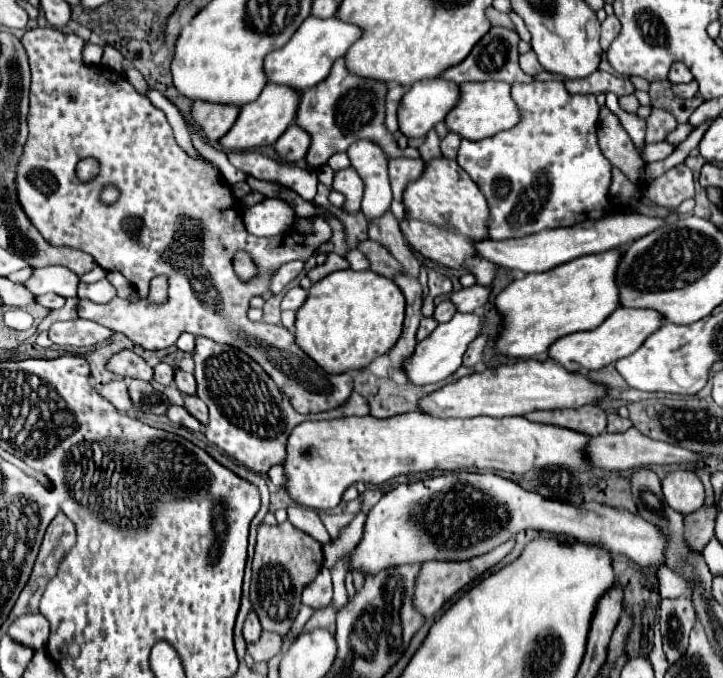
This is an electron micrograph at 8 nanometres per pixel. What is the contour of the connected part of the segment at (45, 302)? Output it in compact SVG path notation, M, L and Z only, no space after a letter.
M44 294L44 296L38 296L36 302L42 304L44 308L48 308L48 310L56 310L56 308L62 308L66 300L60 298L60 296L56 296L56 294Z

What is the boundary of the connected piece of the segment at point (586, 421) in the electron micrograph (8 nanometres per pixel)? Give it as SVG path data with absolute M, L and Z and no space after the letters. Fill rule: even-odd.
M588 404L578 410L552 410L552 412L530 412L528 420L538 424L556 424L560 428L574 428L588 436L598 436L606 430L606 412L596 404Z

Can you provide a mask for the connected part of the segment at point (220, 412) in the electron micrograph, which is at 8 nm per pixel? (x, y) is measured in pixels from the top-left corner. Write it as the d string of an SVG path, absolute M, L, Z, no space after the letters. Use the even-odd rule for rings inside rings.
M206 336L196 338L194 348L198 398L210 408L210 420L206 426L206 440L216 444L228 456L236 458L240 464L256 470L268 472L276 464L284 464L286 440L290 432L306 420L334 420L344 416L366 416L370 412L368 402L360 394L352 394L350 400L334 410L320 414L298 414L288 396L284 396L274 380L264 372L264 368L252 360L246 352L232 348L228 344L216 344L206 340Z

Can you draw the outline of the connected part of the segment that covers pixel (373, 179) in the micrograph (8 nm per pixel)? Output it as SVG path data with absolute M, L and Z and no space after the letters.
M358 140L348 148L352 166L364 180L362 212L368 220L382 216L392 202L392 190L388 180L388 156L372 140Z

